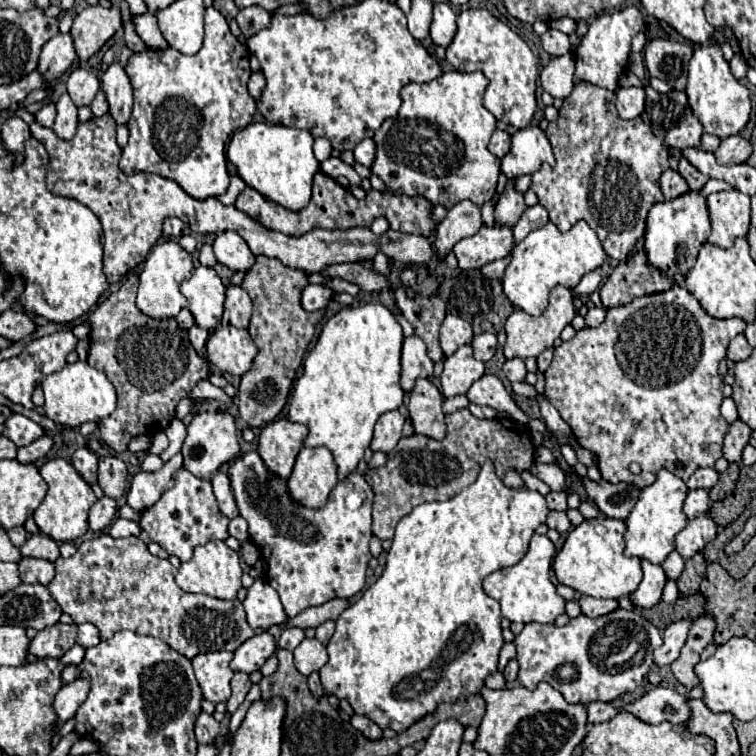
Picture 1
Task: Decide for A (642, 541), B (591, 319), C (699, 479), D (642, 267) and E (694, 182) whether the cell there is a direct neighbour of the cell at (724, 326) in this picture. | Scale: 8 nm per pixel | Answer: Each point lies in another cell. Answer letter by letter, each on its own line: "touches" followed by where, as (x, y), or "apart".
A: touches (670, 472)
B: touches (599, 324)
C: touches (698, 468)
D: touches (641, 296)
E: apart

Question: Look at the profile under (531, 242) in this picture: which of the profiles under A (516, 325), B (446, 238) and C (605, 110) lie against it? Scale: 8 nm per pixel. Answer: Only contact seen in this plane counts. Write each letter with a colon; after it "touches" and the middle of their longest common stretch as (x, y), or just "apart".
A: touches (547, 304)
B: apart
C: touches (588, 226)

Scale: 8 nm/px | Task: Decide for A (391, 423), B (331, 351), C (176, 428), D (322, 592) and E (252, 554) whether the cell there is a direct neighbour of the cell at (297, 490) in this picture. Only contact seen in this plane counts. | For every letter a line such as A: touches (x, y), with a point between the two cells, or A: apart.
A: apart
B: touches (332, 454)
C: apart
D: touches (305, 504)
E: apart

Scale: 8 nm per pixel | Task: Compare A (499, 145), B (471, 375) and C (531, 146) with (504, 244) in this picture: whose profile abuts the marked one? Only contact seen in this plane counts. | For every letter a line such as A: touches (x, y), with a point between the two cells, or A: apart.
A: apart
B: apart
C: apart

